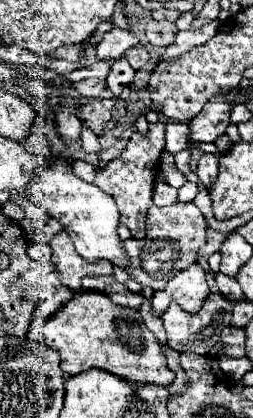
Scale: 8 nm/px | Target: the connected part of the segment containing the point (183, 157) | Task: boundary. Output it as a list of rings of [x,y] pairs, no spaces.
[[[187,142],[186,149],[176,154],[174,156],[174,159],[175,159],[176,167],[178,168],[180,172],[184,174],[186,179],[188,181],[197,183],[199,181],[199,178],[191,170],[190,165],[189,165],[192,149],[193,147],[191,146],[191,144]]]

